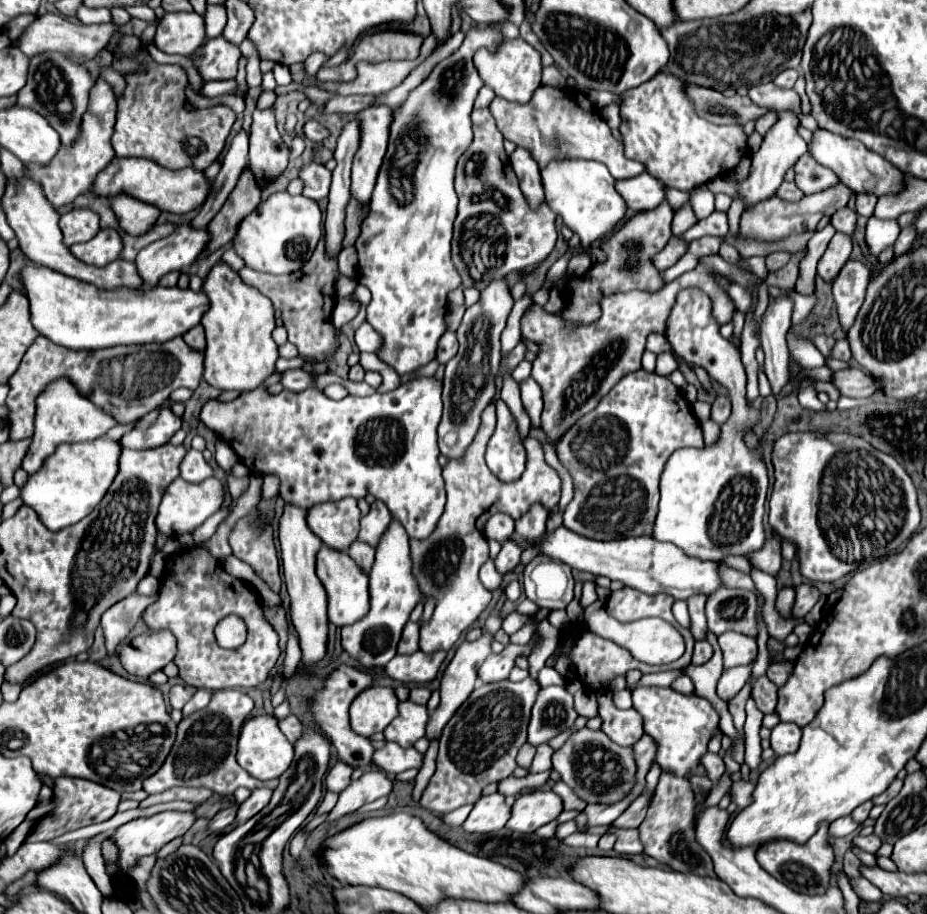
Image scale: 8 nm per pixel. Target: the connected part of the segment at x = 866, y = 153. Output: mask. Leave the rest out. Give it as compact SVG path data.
M819 129L813 133L813 143L811 143L809 151L817 159L817 163L835 171L835 175L841 179L841 183L847 185L853 193L875 193L877 197L879 195L897 195L905 187L905 175L903 175L903 171L899 171L899 167L895 167L881 155L869 151L867 147L863 147L863 143L859 143L855 139L841 139L835 133Z

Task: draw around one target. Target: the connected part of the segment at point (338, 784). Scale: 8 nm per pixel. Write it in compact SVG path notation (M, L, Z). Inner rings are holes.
M335 763L331 769L329 769L329 773L327 773L327 777L325 777L325 787L327 787L327 791L333 791L333 793L341 793L349 783L351 783L351 773L353 773L353 769L347 765L347 763Z

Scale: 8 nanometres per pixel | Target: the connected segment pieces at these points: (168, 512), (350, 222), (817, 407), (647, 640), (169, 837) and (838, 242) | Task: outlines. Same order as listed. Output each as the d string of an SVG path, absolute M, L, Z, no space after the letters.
M177 477L165 491L161 505L159 505L159 513L157 513L157 529L161 535L165 537L179 537L183 533L193 533L207 517L211 517L213 513L219 511L223 503L223 485L215 479L209 477L201 483L189 483L181 477Z
M353 197L347 205L347 219L345 219L345 227L347 227L347 233L345 233L345 241L343 241L343 247L349 247L349 245L355 245L355 239L359 235L359 225L361 221L367 217L367 209L363 209Z
M801 383L801 387L799 387L799 403L801 403L801 407L805 407L809 411L825 411L825 405L817 399L817 393L811 387L811 383Z
M595 601L593 605L589 605L585 609L585 627L605 639L611 639L615 643L619 643L621 647L625 647L627 651L631 651L631 655L637 661L649 663L649 665L667 665L677 661L685 647L683 647L683 637L681 633L667 621L663 619L639 619L639 621L631 621L631 623L619 623L615 619L611 619L605 613L605 607L601 601Z
M163 811L163 813L157 813L153 817L145 817L145 819L135 819L135 821L129 821L125 825L121 825L113 837L109 839L113 845L117 845L117 851L119 851L119 859L115 861L115 865L119 867L119 871L123 873L123 885L125 885L125 891L123 895L125 897L131 897L129 895L129 871L139 863L141 857L147 857L147 855L153 855L157 853L167 841L173 841L175 837L183 837L189 827L195 823L195 815L193 813L183 813L183 811Z
M835 233L833 239L829 241L827 251L817 263L817 275L825 281L833 281L839 275L845 261L849 259L849 255L851 255L851 235Z

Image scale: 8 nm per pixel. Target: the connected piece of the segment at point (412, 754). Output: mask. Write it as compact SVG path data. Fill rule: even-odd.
M385 741L385 745L381 749L377 749L373 755L373 765L389 775L397 775L411 767L419 769L421 763L423 763L423 755L417 753L413 747L403 749L391 741Z

